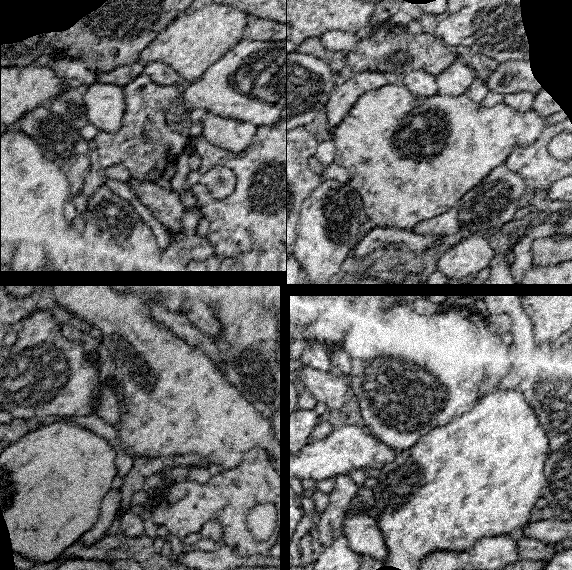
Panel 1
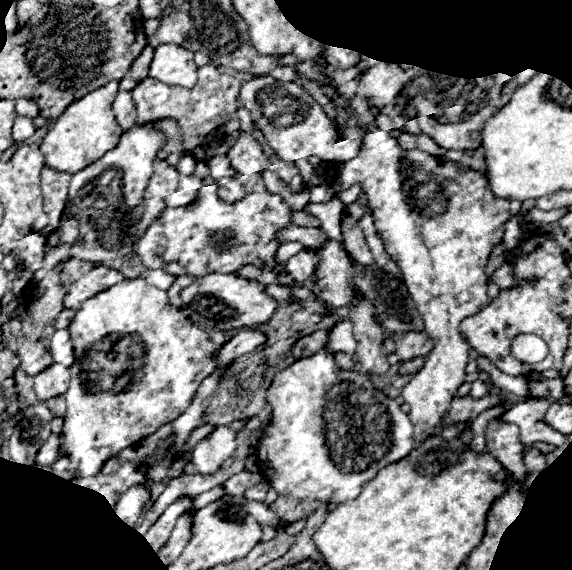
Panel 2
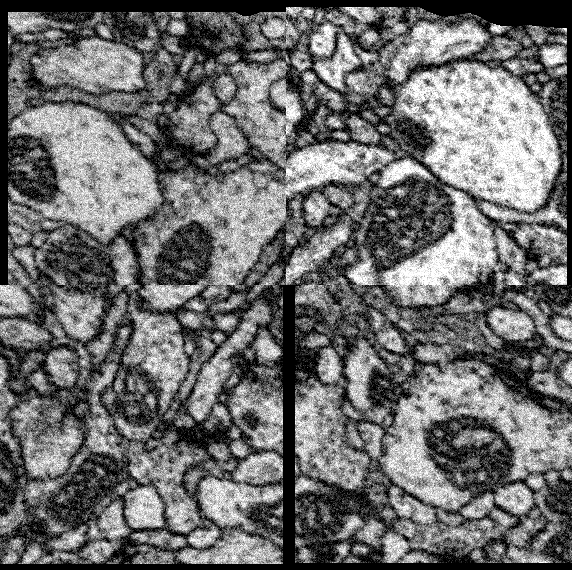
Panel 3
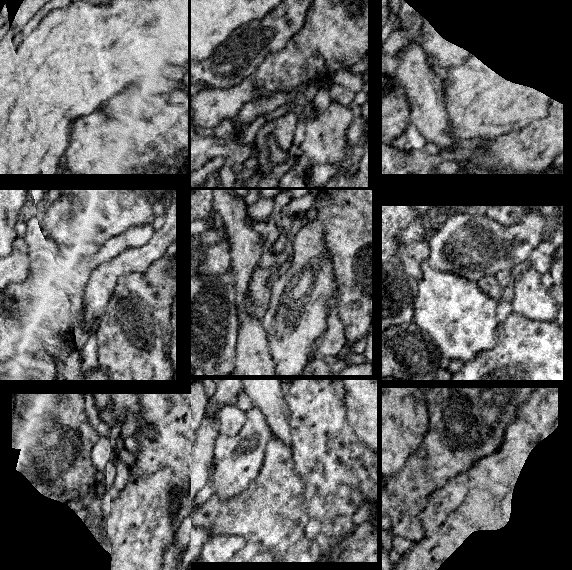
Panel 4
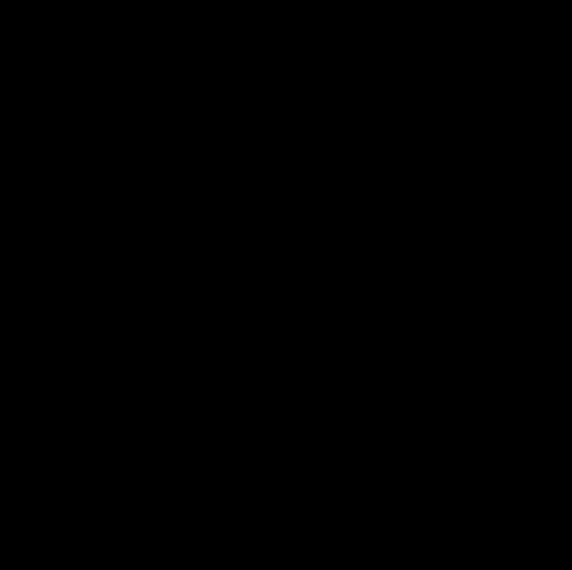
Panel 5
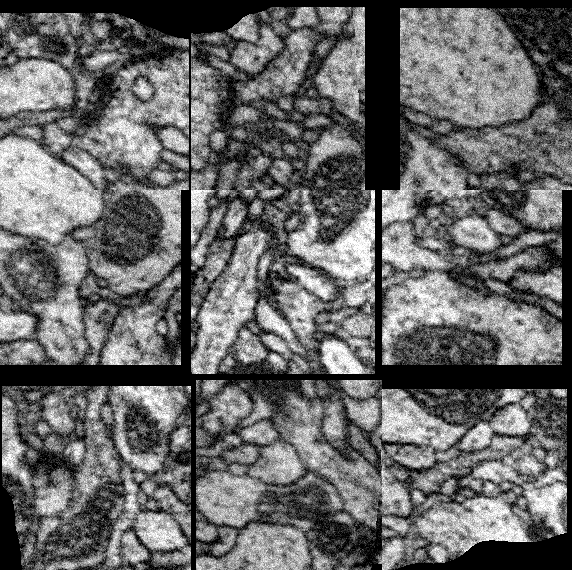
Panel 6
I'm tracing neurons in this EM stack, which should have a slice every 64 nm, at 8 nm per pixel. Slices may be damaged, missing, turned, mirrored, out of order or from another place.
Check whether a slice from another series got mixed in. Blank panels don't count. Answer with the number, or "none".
4

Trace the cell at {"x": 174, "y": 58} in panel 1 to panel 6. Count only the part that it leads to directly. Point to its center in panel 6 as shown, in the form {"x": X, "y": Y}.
{"x": 283, "y": 552}

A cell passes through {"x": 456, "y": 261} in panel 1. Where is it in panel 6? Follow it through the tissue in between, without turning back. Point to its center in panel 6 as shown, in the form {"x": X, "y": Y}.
{"x": 471, "y": 231}

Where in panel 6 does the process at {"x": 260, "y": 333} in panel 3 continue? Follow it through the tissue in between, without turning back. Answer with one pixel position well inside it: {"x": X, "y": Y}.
{"x": 249, "y": 350}

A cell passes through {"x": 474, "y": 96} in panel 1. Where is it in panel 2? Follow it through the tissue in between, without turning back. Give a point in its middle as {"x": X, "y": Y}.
{"x": 56, "y": 408}

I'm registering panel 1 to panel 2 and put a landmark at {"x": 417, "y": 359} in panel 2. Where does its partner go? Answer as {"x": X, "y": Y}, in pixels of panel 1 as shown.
{"x": 315, "y": 430}

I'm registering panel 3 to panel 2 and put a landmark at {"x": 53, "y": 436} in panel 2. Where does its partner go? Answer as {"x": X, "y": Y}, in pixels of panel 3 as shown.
{"x": 560, "y": 475}

